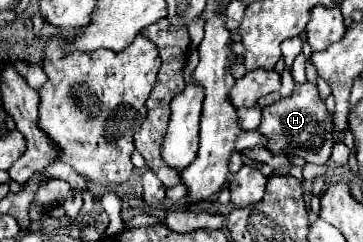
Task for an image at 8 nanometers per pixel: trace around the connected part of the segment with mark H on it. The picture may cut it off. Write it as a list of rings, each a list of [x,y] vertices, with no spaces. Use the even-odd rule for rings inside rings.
[[[314,84],[296,86],[286,100],[268,106],[262,112],[262,122],[258,126],[258,132],[268,138],[266,149],[274,155],[298,154],[312,164],[326,164],[334,144],[334,124],[324,102],[318,98],[318,88]],[[288,144],[302,144],[302,146]]]

